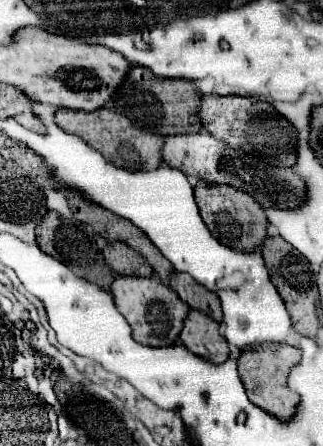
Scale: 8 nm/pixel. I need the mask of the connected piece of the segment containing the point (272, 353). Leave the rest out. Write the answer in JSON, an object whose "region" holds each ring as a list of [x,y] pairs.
{"region":[[[258,344],[244,350],[238,360],[238,370],[250,402],[260,406],[266,414],[280,418],[280,422],[290,422],[300,402],[300,396],[288,388],[288,374],[296,362],[300,362],[300,350],[290,344]]]}

